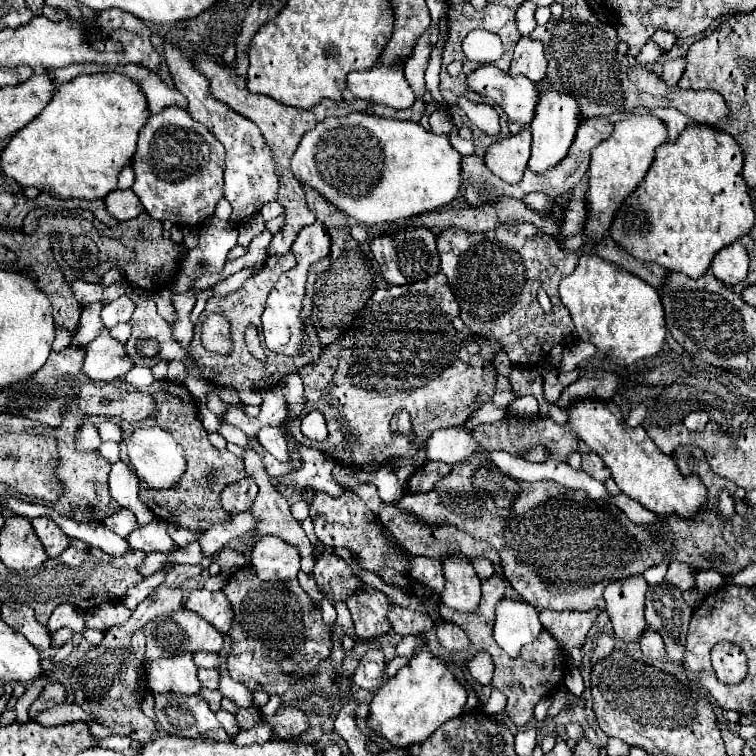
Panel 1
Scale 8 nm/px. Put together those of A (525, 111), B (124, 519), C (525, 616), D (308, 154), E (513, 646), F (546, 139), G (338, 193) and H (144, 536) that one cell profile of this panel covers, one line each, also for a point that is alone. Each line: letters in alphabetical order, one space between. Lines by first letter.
A
B
C E
D G
F
H

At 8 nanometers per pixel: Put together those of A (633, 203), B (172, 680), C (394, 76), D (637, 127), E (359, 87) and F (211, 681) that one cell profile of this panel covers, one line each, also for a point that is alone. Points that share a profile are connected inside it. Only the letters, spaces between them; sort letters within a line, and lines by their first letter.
A
B
C E
D
F

